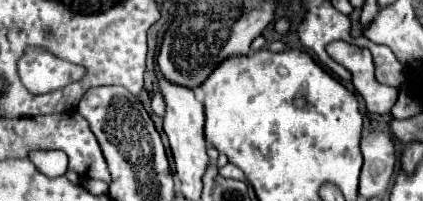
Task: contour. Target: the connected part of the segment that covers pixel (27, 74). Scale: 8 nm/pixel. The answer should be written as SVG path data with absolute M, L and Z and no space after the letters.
M27 47L17 63L19 79L31 93L47 93L79 81L85 73L75 63L63 61L43 47Z

